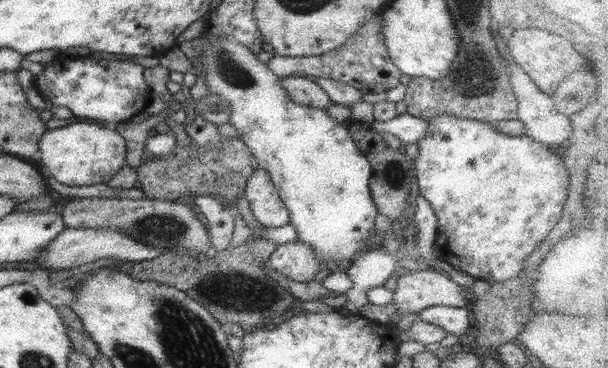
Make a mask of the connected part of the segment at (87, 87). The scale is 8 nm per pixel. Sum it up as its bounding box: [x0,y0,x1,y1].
[33,57,149,123]

